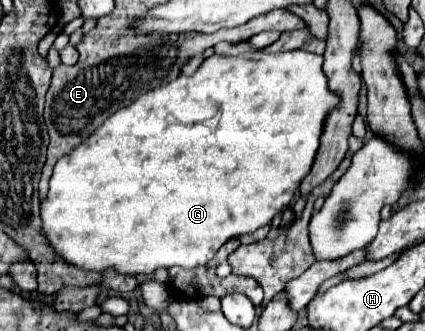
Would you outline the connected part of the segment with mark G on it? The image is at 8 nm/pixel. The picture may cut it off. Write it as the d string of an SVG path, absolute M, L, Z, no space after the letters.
M283 51L283 53L255 53L255 55L249 55L249 57L221 57L221 55L211 55L209 59L205 59L201 63L201 67L193 73L193 75L179 75L175 81L169 81L167 85L161 85L159 89L151 89L147 93L143 93L141 97L137 97L129 107L123 107L119 109L117 113L113 113L103 125L99 125L99 129L95 129L95 133L91 133L91 137L87 137L87 141L83 141L83 145L77 145L71 153L67 153L67 157L61 157L53 169L53 177L51 177L51 183L49 183L49 193L47 193L47 199L41 203L41 229L43 229L43 235L47 237L51 249L65 261L65 263L73 263L75 267L83 267L83 271L97 271L97 273L103 273L107 269L115 269L119 271L119 275L131 275L131 277L137 277L137 275L151 275L155 273L157 269L165 267L173 267L173 265L179 265L183 269L193 269L193 267L201 267L205 265L209 259L213 259L213 255L219 251L219 247L223 243L227 243L229 239L233 237L241 237L241 235L247 235L247 233L253 233L257 231L259 227L267 225L279 211L287 209L289 203L293 201L295 193L299 193L299 183L301 179L309 173L311 165L313 165L313 159L315 159L315 153L319 149L319 137L321 137L321 131L323 131L323 121L325 117L331 113L331 109L339 103L339 97L335 93L329 91L327 87L327 77L323 73L323 57L321 55L315 55L315 53L307 53L307 51Z

